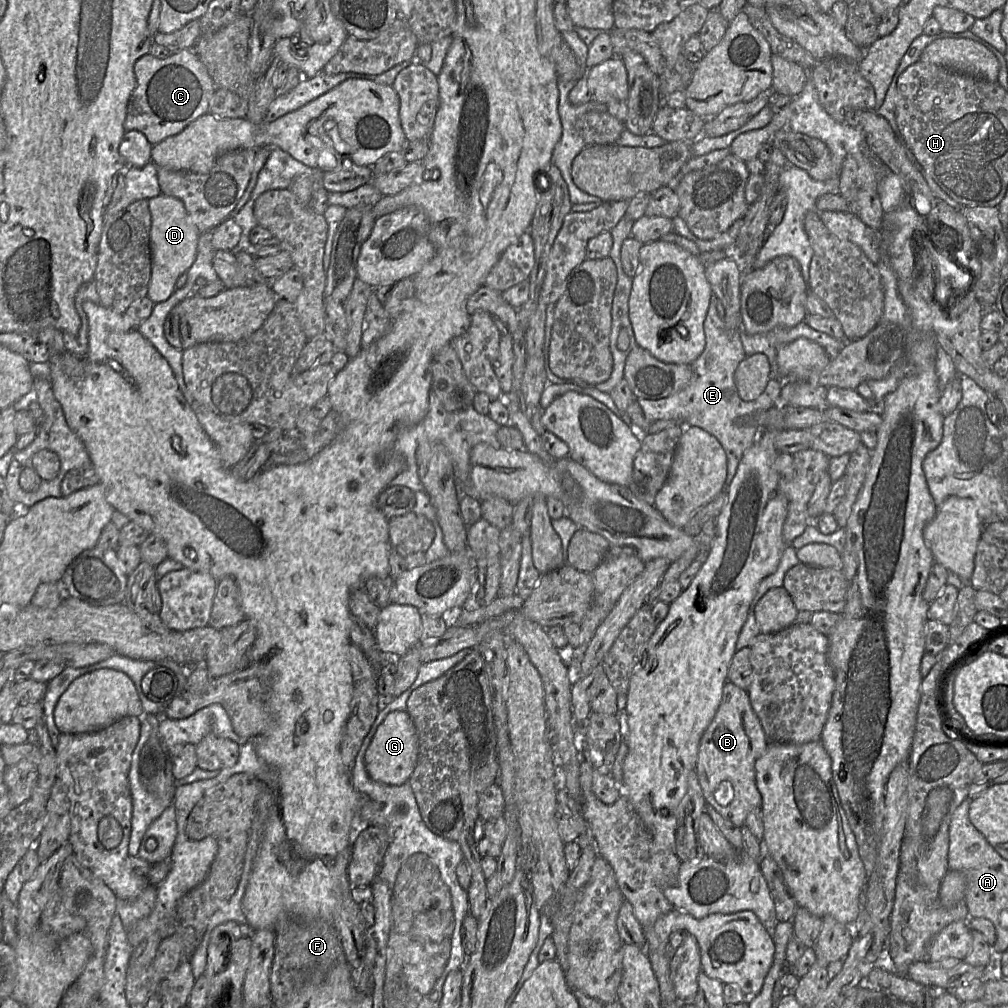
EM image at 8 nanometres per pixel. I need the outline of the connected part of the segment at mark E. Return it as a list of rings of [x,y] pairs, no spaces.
[[[714,293],[704,321],[706,346],[697,360],[691,364],[690,382],[680,391],[662,399],[636,398],[645,418],[651,423],[660,420],[675,420],[680,426],[699,427],[713,435],[721,443],[727,456],[726,487],[733,481],[744,453],[758,439],[760,429],[755,425],[740,424],[742,418],[766,410],[779,403],[782,388],[780,379],[771,378],[765,391],[755,401],[746,402],[739,396],[734,374],[738,365],[746,358],[740,330],[730,330],[716,309]]]

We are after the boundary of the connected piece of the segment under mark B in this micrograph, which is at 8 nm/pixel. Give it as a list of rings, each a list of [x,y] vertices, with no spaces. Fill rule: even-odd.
[[[727,681],[715,717],[701,737],[696,772],[707,804],[739,828],[745,826],[746,818],[753,809],[762,806],[762,796],[756,783],[755,764],[767,747],[767,737],[751,705],[748,692]]]

